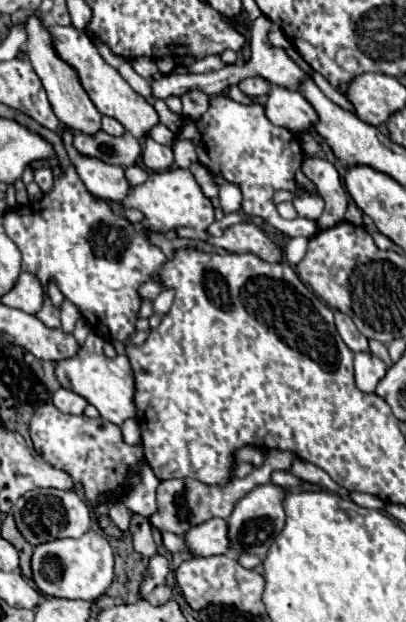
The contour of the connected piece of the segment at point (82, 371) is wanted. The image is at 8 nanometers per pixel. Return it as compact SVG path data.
M90 331L84 347L80 349L80 353L76 357L56 363L56 377L64 389L70 389L70 391L82 395L90 405L94 405L100 411L102 419L122 425L126 419L136 417L134 375L132 375L126 355L116 355L114 359L108 359L104 355L102 347L104 347L104 339L98 333Z

